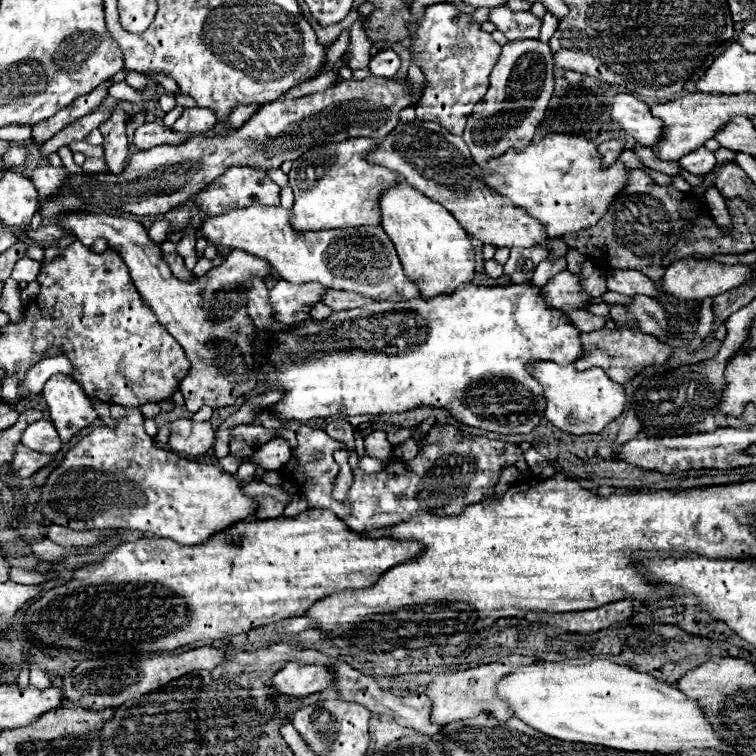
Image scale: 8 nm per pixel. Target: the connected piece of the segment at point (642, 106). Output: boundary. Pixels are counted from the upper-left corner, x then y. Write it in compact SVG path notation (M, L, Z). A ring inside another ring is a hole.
M616 95L612 103L612 119L644 147L654 147L662 139L664 123L650 113L650 107L634 95Z

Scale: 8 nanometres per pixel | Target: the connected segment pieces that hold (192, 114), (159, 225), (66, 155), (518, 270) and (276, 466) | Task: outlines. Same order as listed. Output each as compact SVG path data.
M200 107L184 109L178 121L172 125L172 131L178 135L202 135L214 127L214 115L212 111L204 111Z
M156 221L152 227L150 227L150 231L148 231L148 235L150 235L150 239L154 241L154 243L158 243L158 245L162 245L164 241L166 241L166 235L170 233L170 223L168 221Z
M68 146L61 147L57 153L63 163L63 166L66 167L70 173L78 171L78 165L76 165L73 160L73 152Z
M532 247L532 249L512 249L510 259L504 265L504 273L510 277L512 283L522 283L522 281L532 281L532 273L538 267L540 261L548 257L548 251L542 247Z
M278 437L278 439L272 439L264 445L260 445L252 457L252 463L256 467L262 467L262 469L272 469L272 471L280 471L292 457L292 449L288 445L286 439Z

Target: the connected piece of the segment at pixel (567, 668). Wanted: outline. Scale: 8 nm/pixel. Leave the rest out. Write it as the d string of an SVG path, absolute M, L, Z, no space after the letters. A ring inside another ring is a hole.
M598 659L588 665L568 665L568 663L546 663L538 661L534 665L522 667L520 671L506 675L500 681L498 695L512 705L514 715L526 725L538 729L540 733L574 743L602 745L618 751L634 753L676 753L690 749L724 749L730 743L714 733L712 725L704 717L704 709L690 697L686 697L678 687L654 679L648 673L634 671L630 667L618 665L610 659Z

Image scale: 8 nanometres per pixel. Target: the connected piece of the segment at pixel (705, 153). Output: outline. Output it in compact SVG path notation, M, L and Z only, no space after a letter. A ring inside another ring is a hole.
M700 147L700 151L684 155L684 159L680 159L680 165L694 175L708 175L716 165L716 157L706 147Z

